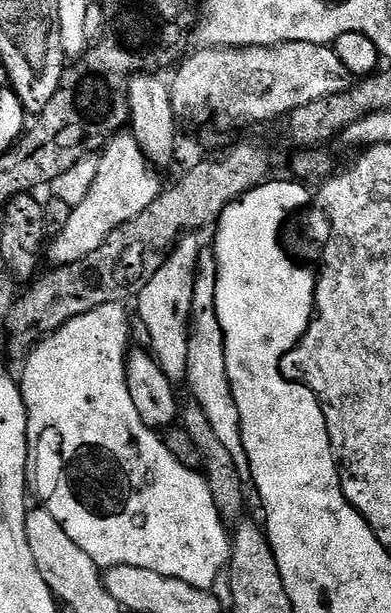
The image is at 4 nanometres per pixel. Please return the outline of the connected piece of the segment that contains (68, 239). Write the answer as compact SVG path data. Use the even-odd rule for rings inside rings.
M123 131L108 141L98 157L96 183L92 183L92 191L88 191L86 198L71 208L68 215L68 227L64 227L64 231L60 231L60 235L49 242L49 260L51 257L55 266L76 263L84 259L84 255L92 255L92 251L96 251L96 247L100 247L100 243L104 243L104 239L108 239L108 235L116 231L116 227L128 223L128 219L136 219L136 215L140 215L140 211L144 211L148 203L156 200L164 188L164 182L153 172L157 173L146 160L144 151L134 138L133 132Z

